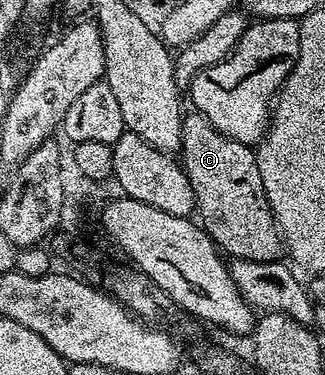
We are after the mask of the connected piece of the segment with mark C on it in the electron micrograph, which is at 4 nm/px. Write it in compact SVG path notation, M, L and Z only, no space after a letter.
M194 110L188 111L182 117L182 129L181 163L189 178L189 186L193 186L197 220L203 231L215 243L216 249L236 260L278 261L282 257L279 255L284 255L285 245L282 236L279 235L279 227L275 225L275 215L269 206L265 186L261 182L261 170L257 170L256 149L252 145L242 144L225 134L221 134L209 122L209 118L205 118Z

